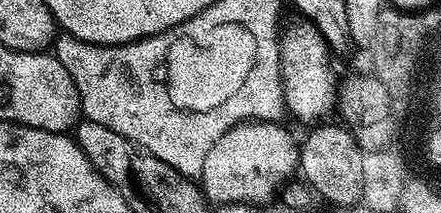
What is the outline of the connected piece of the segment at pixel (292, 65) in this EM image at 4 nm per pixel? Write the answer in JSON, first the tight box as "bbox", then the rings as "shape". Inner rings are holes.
{"bbox":[280,23,338,123],"shape":[[[301,23],[280,41],[280,71],[284,76],[284,99],[287,110],[302,121],[316,123],[337,108],[338,77],[332,74],[332,61],[323,35],[309,23]]]}

